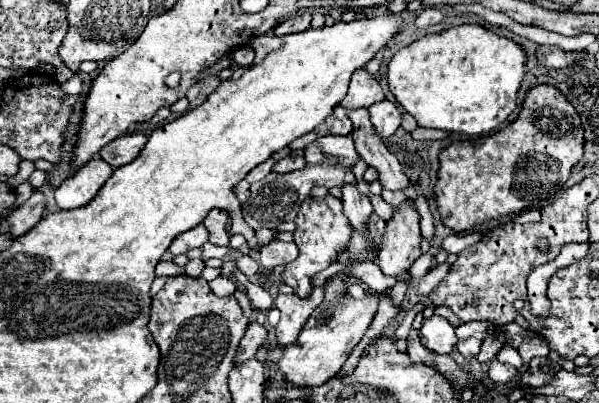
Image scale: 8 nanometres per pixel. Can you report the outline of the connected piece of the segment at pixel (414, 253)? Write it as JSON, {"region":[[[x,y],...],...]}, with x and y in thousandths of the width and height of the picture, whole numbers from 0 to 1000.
{"region":[[[686,496],[656,516],[656,541],[643,561],[643,596],[636,596],[629,655],[639,680],[683,695],[683,660],[703,635],[699,526]]]}

